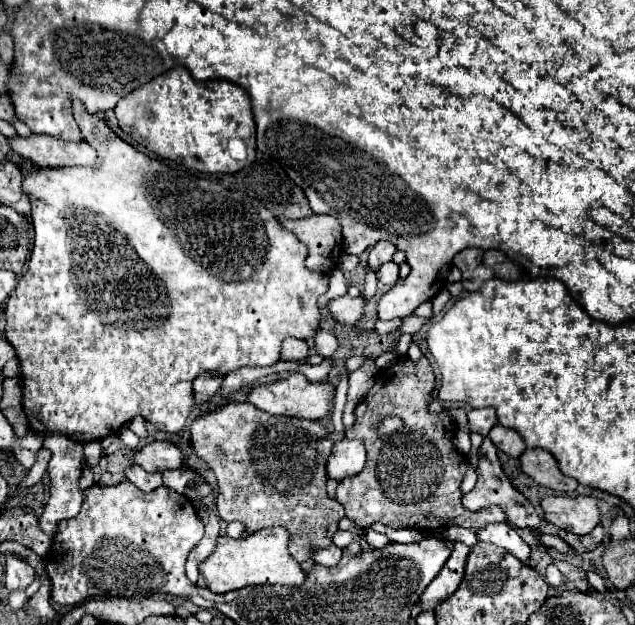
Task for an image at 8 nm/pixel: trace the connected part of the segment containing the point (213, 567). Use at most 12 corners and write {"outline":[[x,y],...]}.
{"outline":[[285,528],[219,536],[207,588],[301,586]]}

